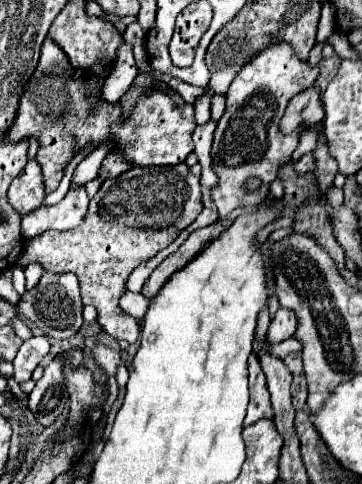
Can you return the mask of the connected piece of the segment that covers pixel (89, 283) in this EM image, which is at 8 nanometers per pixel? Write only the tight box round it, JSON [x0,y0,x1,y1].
[16,163,200,343]

